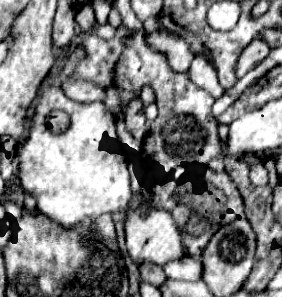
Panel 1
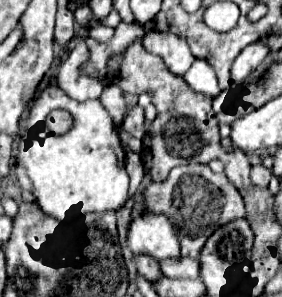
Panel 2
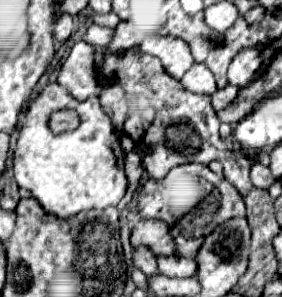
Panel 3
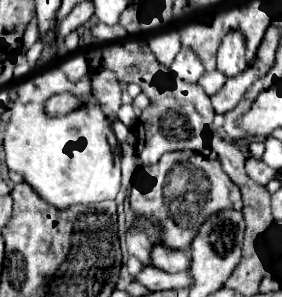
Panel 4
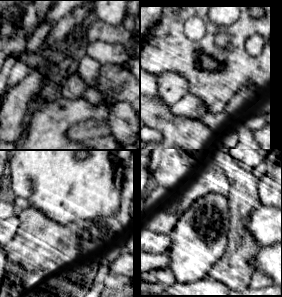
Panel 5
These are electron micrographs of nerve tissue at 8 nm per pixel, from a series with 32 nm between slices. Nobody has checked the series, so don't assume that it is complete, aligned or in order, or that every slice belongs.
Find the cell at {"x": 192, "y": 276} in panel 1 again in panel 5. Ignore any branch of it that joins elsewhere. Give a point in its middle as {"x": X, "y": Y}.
{"x": 147, "y": 241}

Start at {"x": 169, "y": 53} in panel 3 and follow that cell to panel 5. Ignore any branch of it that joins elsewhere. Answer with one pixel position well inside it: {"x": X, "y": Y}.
{"x": 173, "y": 88}

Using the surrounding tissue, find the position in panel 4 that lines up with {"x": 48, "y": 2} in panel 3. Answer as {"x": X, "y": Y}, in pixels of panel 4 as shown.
{"x": 55, "y": 15}

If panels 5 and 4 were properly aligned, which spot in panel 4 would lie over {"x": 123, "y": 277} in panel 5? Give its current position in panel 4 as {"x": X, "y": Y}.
{"x": 145, "y": 289}

